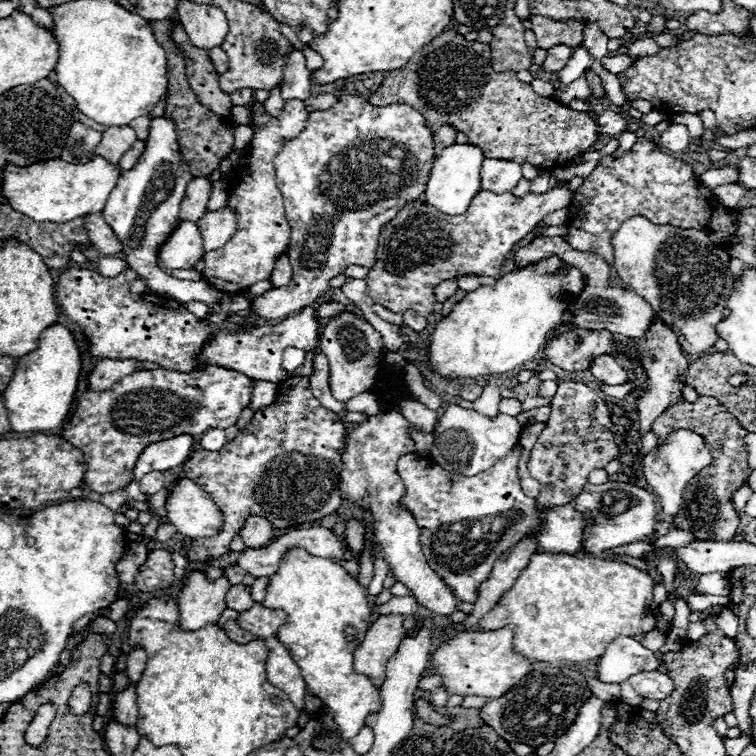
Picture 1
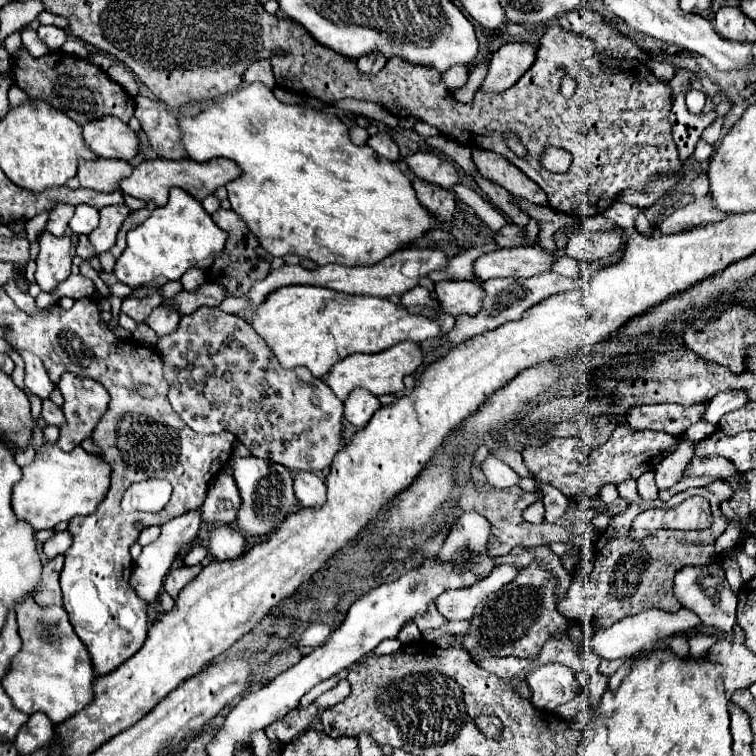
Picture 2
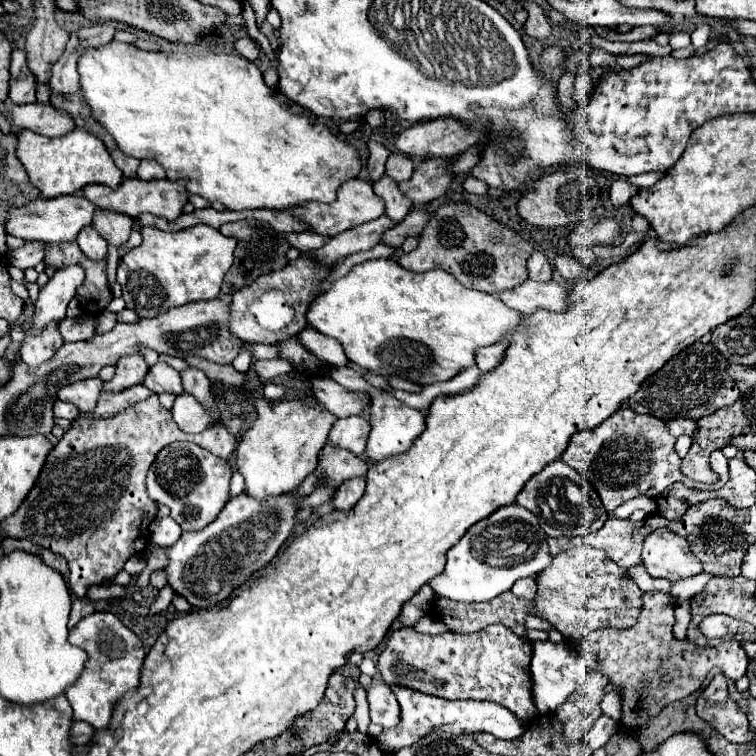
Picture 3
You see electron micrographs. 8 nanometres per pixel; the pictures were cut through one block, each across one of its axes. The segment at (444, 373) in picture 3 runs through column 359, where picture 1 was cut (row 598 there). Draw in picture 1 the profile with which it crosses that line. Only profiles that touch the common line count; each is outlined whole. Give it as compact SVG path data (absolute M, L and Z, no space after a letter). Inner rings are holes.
M298 548L290 552L282 560L278 572L270 576L270 586L262 604L288 614L288 622L276 634L278 640L298 664L308 692L320 698L324 708L332 714L340 734L344 738L356 736L366 724L366 718L380 710L378 688L352 666L354 652L370 626L366 588L350 578L340 564L328 558L314 558Z

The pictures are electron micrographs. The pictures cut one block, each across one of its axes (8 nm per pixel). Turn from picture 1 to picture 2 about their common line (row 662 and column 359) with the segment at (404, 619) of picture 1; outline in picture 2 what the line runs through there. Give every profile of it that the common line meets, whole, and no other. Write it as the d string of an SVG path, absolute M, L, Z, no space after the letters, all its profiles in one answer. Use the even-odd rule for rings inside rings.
M404 340L398 342L396 346L378 352L378 354L352 354L348 358L344 358L342 362L334 364L334 368L330 370L330 374L324 378L324 382L330 386L330 390L340 398L346 400L346 396L356 388L356 386L364 386L368 388L374 396L382 396L382 394L398 394L404 390L404 376L416 372L422 364L422 350L418 344L414 344L412 340Z

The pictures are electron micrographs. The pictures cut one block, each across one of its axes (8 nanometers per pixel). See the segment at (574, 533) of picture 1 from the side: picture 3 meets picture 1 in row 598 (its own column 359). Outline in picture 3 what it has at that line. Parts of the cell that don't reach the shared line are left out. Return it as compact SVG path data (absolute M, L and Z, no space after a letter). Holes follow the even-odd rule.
M324 444L316 474L320 476L320 484L330 484L336 490L344 480L364 476L366 470L368 466L362 458L346 450L338 450L332 444Z

